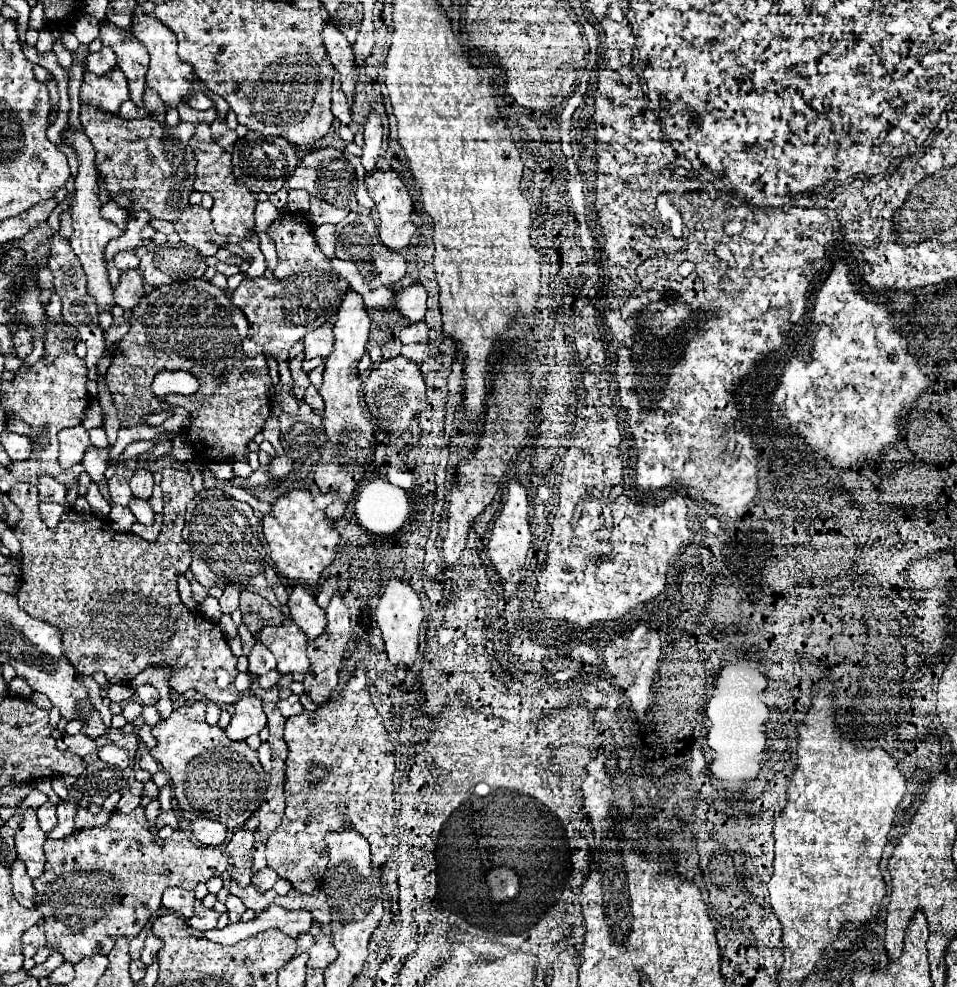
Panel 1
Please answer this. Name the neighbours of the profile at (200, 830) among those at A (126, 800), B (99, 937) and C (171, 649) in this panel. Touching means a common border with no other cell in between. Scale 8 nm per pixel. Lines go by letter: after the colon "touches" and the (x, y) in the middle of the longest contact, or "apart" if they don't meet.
A: apart
B: touches (202, 843)
C: apart

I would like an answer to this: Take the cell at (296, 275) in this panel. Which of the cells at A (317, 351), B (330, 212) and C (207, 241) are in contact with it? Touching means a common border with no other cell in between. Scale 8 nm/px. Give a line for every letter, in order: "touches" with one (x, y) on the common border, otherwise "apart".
A: touches (314, 328)
B: touches (308, 221)
C: apart

